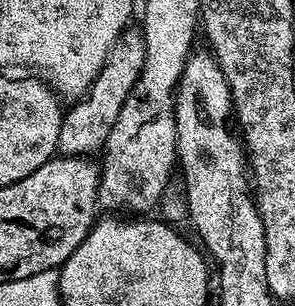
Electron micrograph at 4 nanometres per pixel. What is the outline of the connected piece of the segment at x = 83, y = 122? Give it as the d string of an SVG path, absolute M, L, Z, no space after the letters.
M128 27L117 43L113 43L86 95L78 98L72 104L75 106L64 112L61 135L57 135L57 150L62 156L91 157L102 150L109 139L109 131L113 131L113 123L117 123L117 115L121 115L121 107L125 107L125 99L129 99L129 91L133 91L141 75L141 67L145 67L145 39L138 28Z

